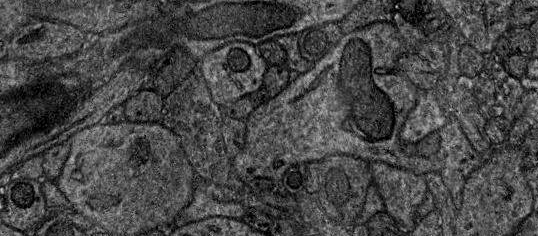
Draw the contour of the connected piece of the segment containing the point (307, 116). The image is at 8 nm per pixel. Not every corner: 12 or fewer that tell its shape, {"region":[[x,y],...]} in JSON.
{"region":[[397,28],[343,34],[245,120],[247,184],[345,154],[418,175]]}

